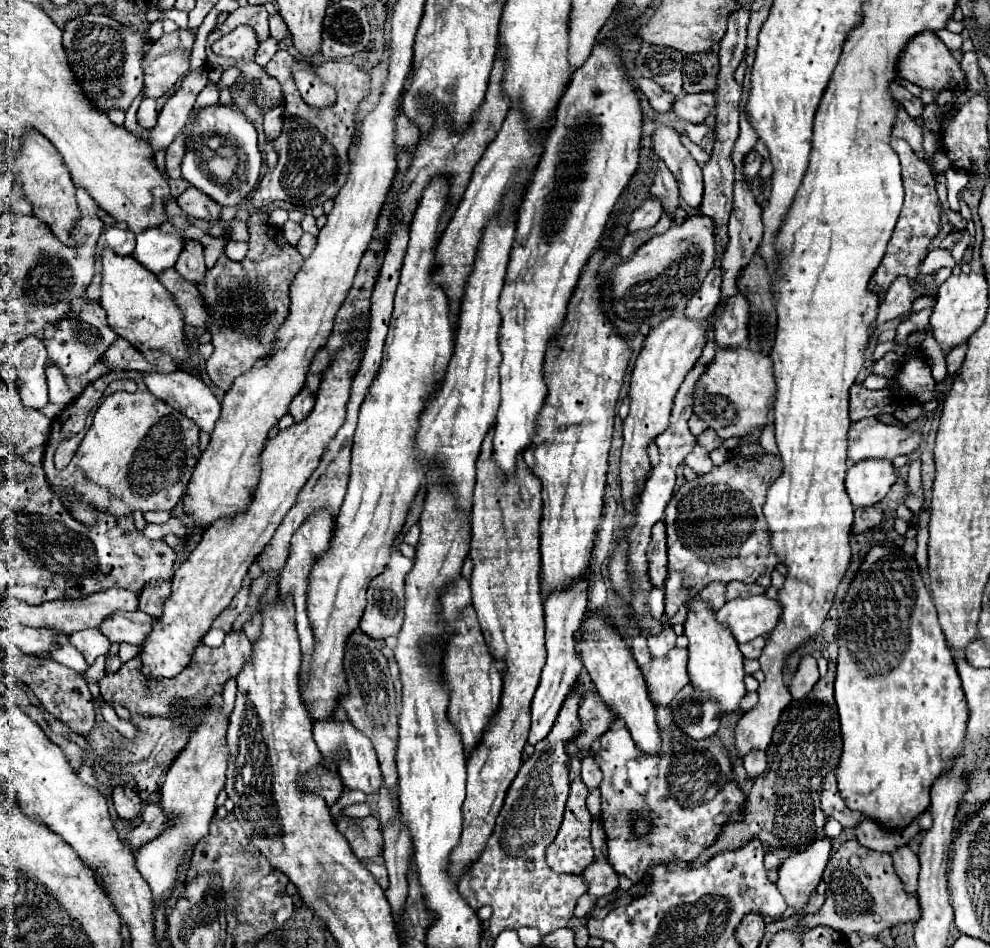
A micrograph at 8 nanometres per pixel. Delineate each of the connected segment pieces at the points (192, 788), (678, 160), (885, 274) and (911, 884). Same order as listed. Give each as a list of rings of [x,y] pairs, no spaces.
[[[220,708],[208,710],[204,722],[192,732],[186,748],[176,756],[176,760],[164,774],[160,786],[160,806],[170,822],[136,854],[136,870],[152,890],[154,910],[162,896],[176,884],[180,868],[186,864],[188,850],[194,848],[200,838],[208,836],[210,820],[214,818],[216,810],[216,798],[226,782],[226,728],[228,720],[220,712]]]
[[[656,126],[652,134],[654,152],[664,160],[668,170],[674,174],[680,196],[690,200],[690,206],[700,206],[702,200],[702,168],[690,156],[690,152],[680,144],[680,136],[670,126]]]
[[[892,138],[890,146],[896,150],[896,154],[900,158],[900,164],[902,164],[902,180],[904,180],[904,194],[906,194],[906,198],[904,198],[904,206],[902,206],[900,218],[896,222],[896,228],[894,228],[894,232],[890,236],[886,254],[884,254],[884,258],[880,262],[880,266],[876,268],[874,276],[872,276],[874,292],[884,292],[892,284],[892,280],[896,276],[900,276],[900,274],[904,274],[908,278],[916,276],[920,262],[928,254],[930,240],[940,230],[940,214],[942,214],[936,208],[938,194],[936,194],[936,182],[934,182],[934,174],[930,170],[930,166],[914,154],[914,150],[908,146],[906,140]]]
[[[898,846],[894,852],[890,852],[892,860],[894,860],[894,868],[896,874],[900,874],[900,878],[904,880],[904,886],[908,892],[916,894],[918,890],[918,856],[908,848],[908,846]]]

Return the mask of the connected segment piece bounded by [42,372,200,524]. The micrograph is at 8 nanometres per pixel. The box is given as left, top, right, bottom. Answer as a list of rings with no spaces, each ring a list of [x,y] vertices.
[[[136,372],[136,384],[136,392],[114,392],[100,404],[94,414],[94,422],[86,432],[76,456],[64,470],[56,470],[54,464],[42,464],[46,480],[56,490],[66,490],[68,500],[72,500],[66,502],[68,510],[84,524],[94,522],[94,510],[104,510],[118,516],[132,514],[134,510],[172,510],[182,498],[190,482],[192,470],[198,462],[200,428],[190,418],[186,418],[178,410],[172,410],[172,406],[168,406],[164,400],[148,392],[142,372]]]

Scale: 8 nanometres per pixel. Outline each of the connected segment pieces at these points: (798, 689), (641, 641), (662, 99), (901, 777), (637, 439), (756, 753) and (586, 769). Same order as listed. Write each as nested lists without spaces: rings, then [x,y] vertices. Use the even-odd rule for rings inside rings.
[[[812,656],[802,658],[802,662],[790,682],[790,694],[796,700],[804,698],[814,688],[818,678],[820,678],[820,674],[818,674],[818,666],[816,666],[816,658],[812,658]]]
[[[635,636],[632,639],[632,654],[634,654],[634,658],[636,658],[636,662],[640,668],[644,668],[644,666],[648,666],[651,659],[651,653],[647,646],[647,640],[644,636]]]
[[[638,78],[636,80],[636,86],[638,90],[648,98],[650,106],[656,110],[656,112],[668,112],[672,108],[672,102],[674,102],[674,96],[668,94],[666,90],[662,90],[662,86],[658,86],[656,82],[648,80],[648,78]]]
[[[874,546],[868,550],[866,558],[862,560],[854,580],[850,582],[850,588],[846,592],[846,598],[842,602],[844,610],[840,616],[840,626],[838,626],[838,674],[836,674],[836,706],[838,706],[838,716],[840,716],[840,728],[842,728],[842,758],[836,770],[838,776],[838,790],[846,802],[848,808],[860,810],[866,816],[878,820],[884,826],[906,826],[922,814],[930,806],[930,788],[938,774],[942,774],[950,766],[950,758],[962,748],[964,734],[966,734],[966,722],[968,722],[968,708],[964,702],[964,694],[960,688],[960,678],[958,670],[954,666],[954,660],[950,656],[950,650],[946,646],[942,628],[938,624],[938,612],[934,608],[932,596],[928,586],[924,584],[920,576],[920,568],[916,564],[914,556],[908,556],[902,548],[890,548],[890,546]]]
[[[686,316],[666,318],[662,324],[650,330],[644,340],[644,348],[636,358],[632,380],[630,380],[630,414],[624,420],[624,446],[622,446],[622,462],[620,462],[620,478],[622,478],[622,498],[624,508],[632,510],[632,498],[638,490],[642,490],[646,478],[650,476],[650,460],[646,454],[646,446],[652,438],[662,434],[668,428],[668,418],[672,410],[674,396],[684,382],[686,374],[698,362],[704,346],[706,334],[710,330],[708,320],[690,320]]]
[[[752,750],[744,756],[744,768],[750,778],[760,776],[766,770],[766,754],[762,750]]]
[[[592,756],[582,758],[582,780],[590,790],[598,788],[600,780],[602,780],[602,772],[600,772],[600,768]]]

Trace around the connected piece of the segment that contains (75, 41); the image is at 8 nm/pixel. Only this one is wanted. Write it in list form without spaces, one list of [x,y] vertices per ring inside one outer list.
[[[84,14],[66,22],[62,32],[68,64],[72,66],[74,78],[84,90],[84,96],[104,114],[110,110],[128,110],[144,86],[142,62],[150,50],[148,30],[120,24],[112,16]]]

